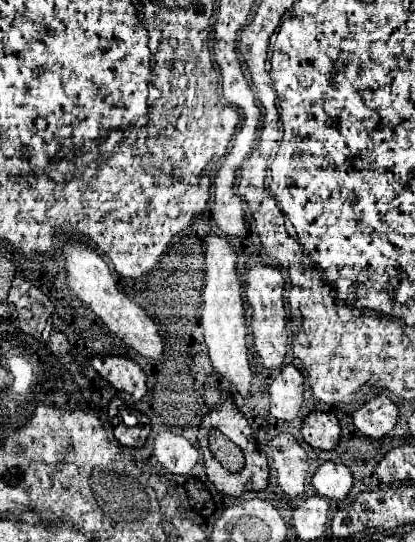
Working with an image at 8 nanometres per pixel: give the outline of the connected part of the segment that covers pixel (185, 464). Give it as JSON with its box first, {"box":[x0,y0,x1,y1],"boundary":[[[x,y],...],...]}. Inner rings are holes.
{"box":[153,432,199,474],"boundary":[[[161,432],[153,442],[153,456],[171,474],[187,474],[199,460],[197,448],[183,436]]]}

